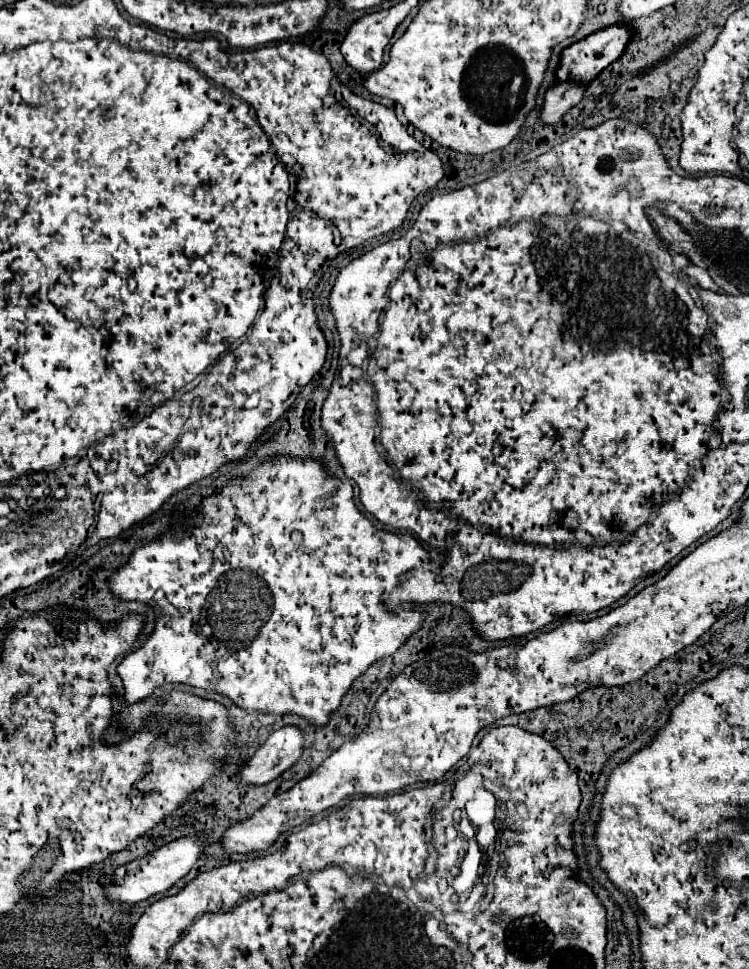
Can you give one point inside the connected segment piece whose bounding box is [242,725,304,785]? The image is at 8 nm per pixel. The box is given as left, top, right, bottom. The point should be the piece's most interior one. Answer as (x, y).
(283, 748)

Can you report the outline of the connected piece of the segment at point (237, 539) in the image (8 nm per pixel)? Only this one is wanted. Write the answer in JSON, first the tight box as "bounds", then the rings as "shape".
{"bounds":[110,457,430,725],"shape":[[[274,457],[264,461],[256,471],[246,475],[244,479],[234,479],[230,485],[226,485],[218,495],[212,499],[206,499],[200,505],[196,521],[192,519],[192,525],[186,525],[180,537],[164,537],[158,541],[152,541],[146,547],[140,547],[132,553],[130,561],[110,577],[112,593],[120,599],[128,601],[144,601],[152,607],[156,607],[156,629],[150,635],[150,639],[140,647],[138,651],[124,657],[120,667],[116,669],[124,683],[124,697],[128,703],[142,701],[152,693],[154,687],[164,683],[184,683],[194,685],[218,693],[226,693],[234,703],[238,703],[244,709],[260,709],[268,713],[296,713],[304,719],[308,719],[314,725],[326,725],[332,711],[338,709],[344,693],[350,689],[354,679],[362,675],[374,661],[392,655],[422,623],[426,621],[426,613],[418,613],[414,609],[400,607],[398,613],[388,613],[382,605],[382,595],[392,591],[398,583],[398,575],[426,567],[430,561],[426,549],[408,533],[390,533],[384,529],[376,529],[354,505],[352,499],[352,487],[342,485],[342,481],[328,477],[320,465],[320,461],[314,459],[286,459],[286,457]]]}

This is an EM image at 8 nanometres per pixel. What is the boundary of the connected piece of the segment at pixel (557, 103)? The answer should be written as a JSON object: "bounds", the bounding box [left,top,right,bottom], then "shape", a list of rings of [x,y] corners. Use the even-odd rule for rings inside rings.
{"bounds":[540,83,584,125],"shape":[[[560,83],[546,91],[544,105],[540,109],[540,121],[544,125],[556,125],[562,115],[574,107],[584,93],[584,85],[580,83]]]}

